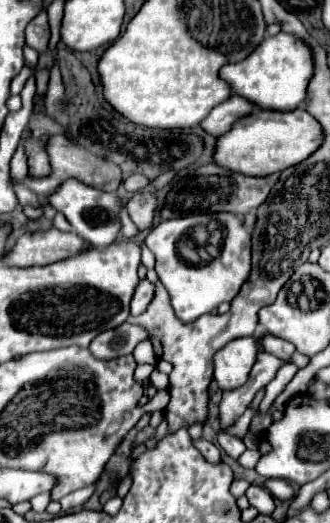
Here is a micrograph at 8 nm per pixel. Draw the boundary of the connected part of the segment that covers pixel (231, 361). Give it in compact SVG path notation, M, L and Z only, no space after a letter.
M252 336L226 344L214 356L214 380L222 390L234 390L246 382L256 362L258 346Z

